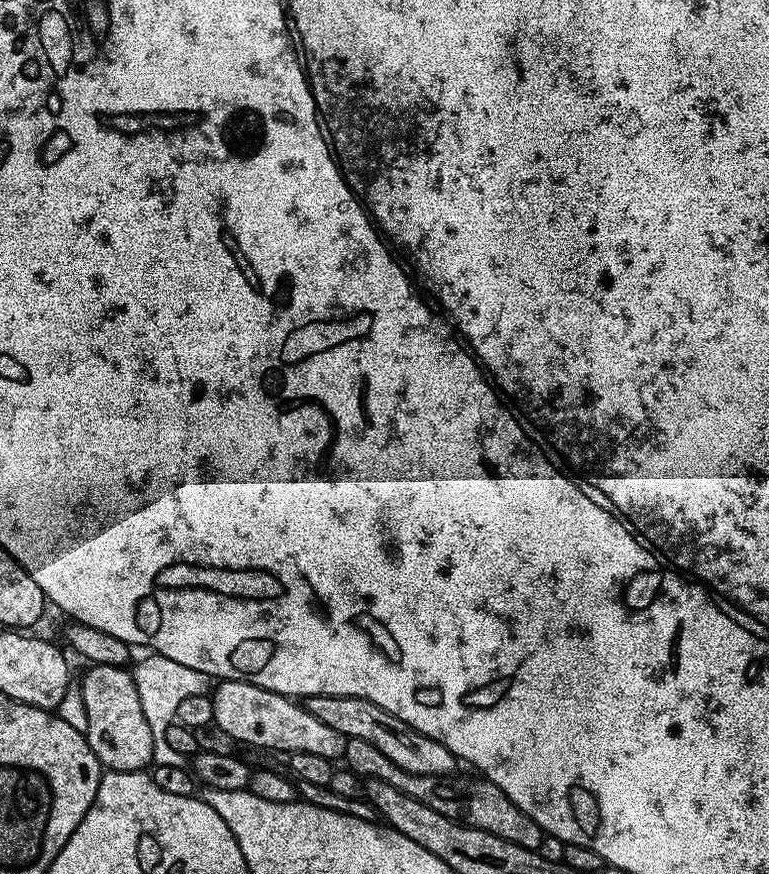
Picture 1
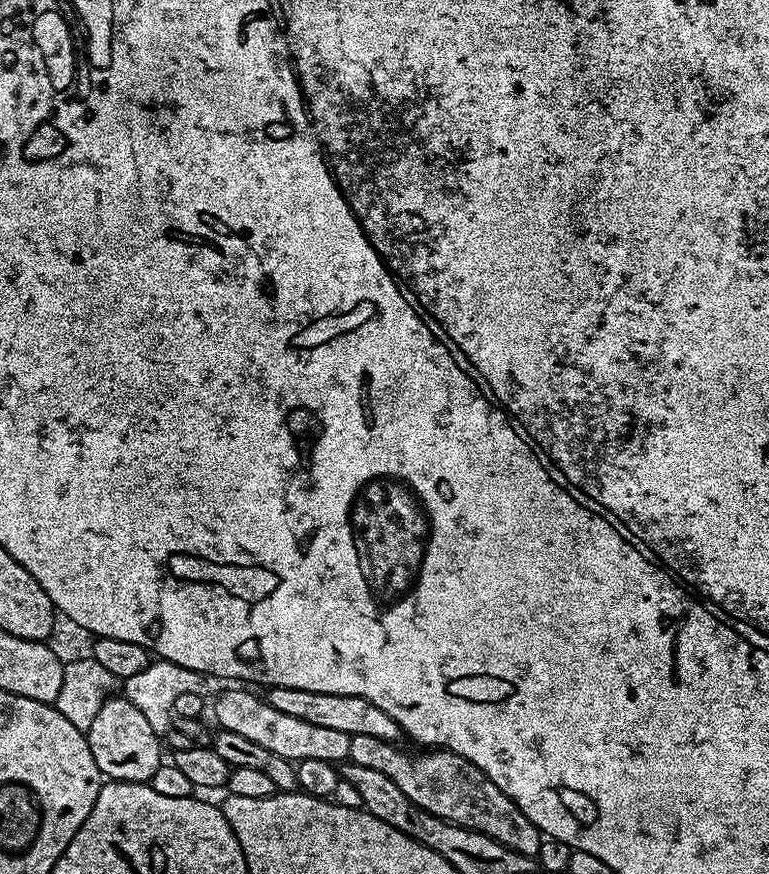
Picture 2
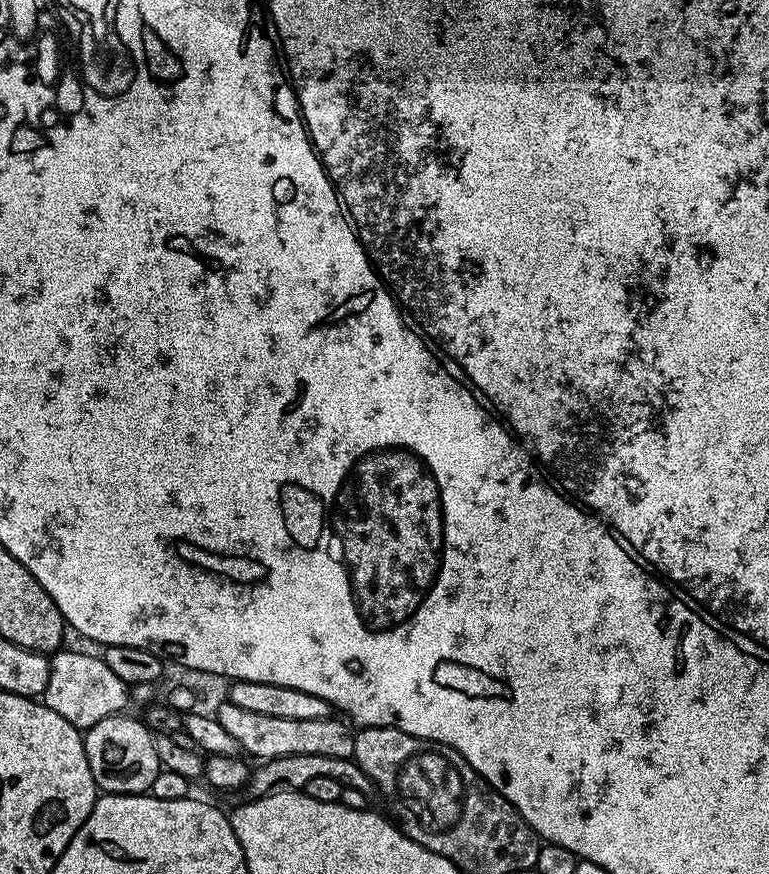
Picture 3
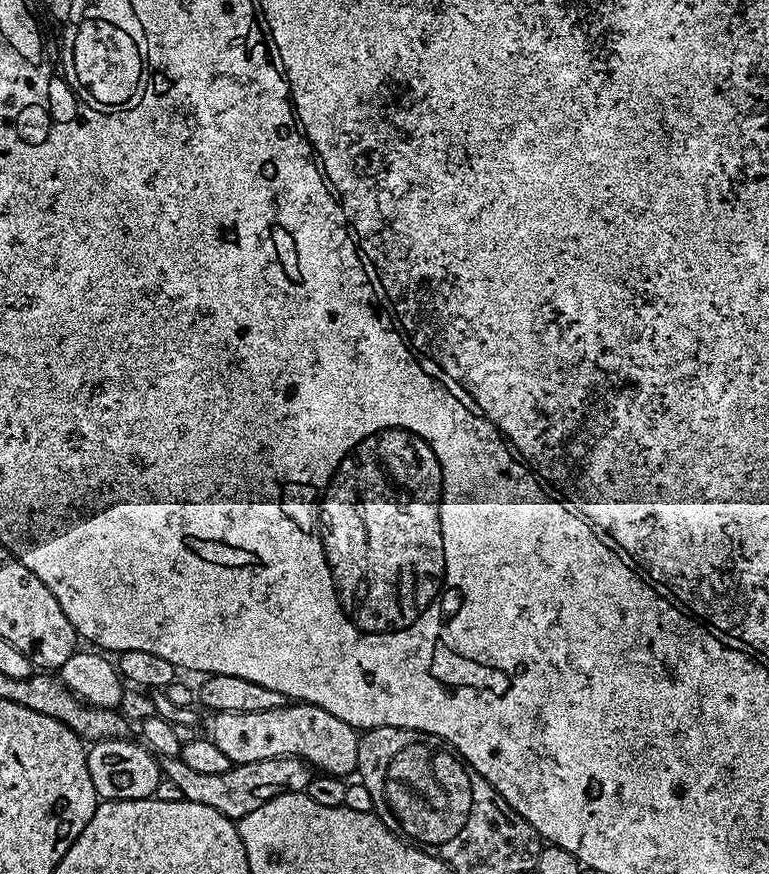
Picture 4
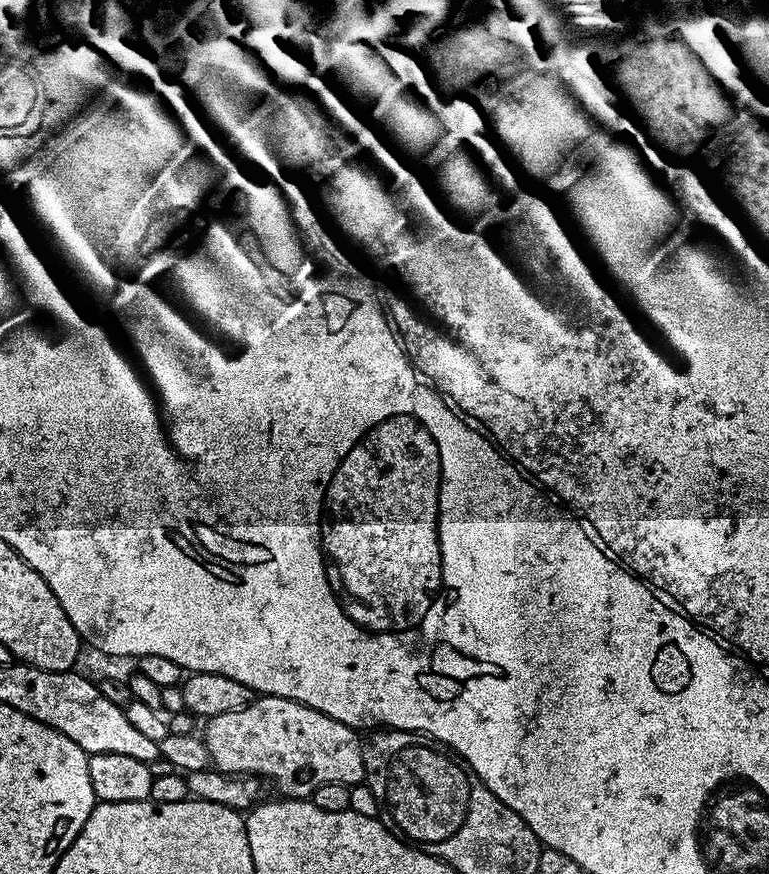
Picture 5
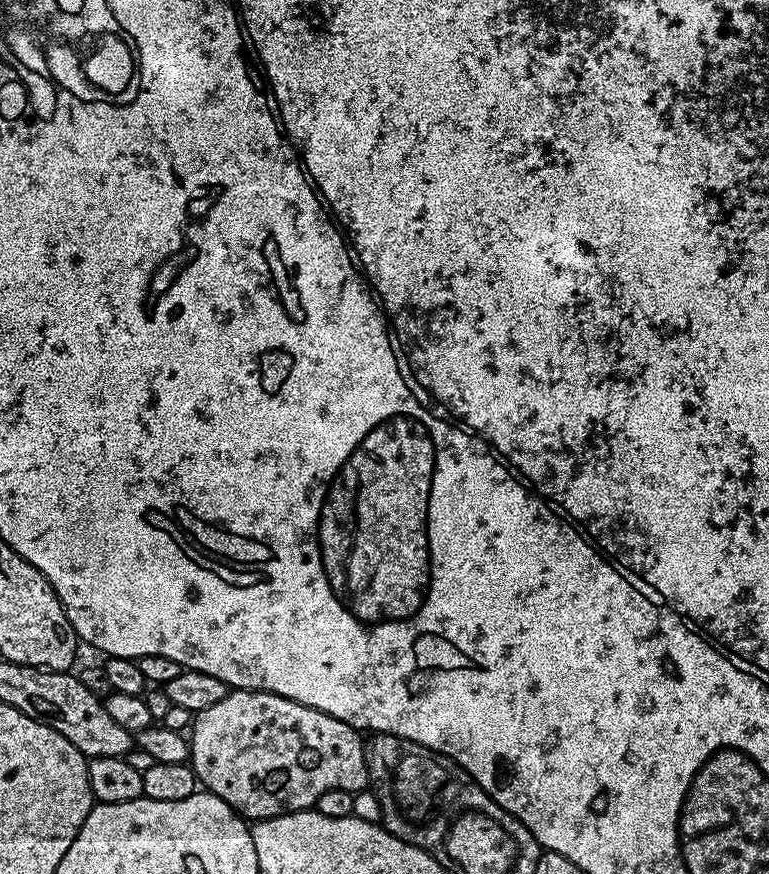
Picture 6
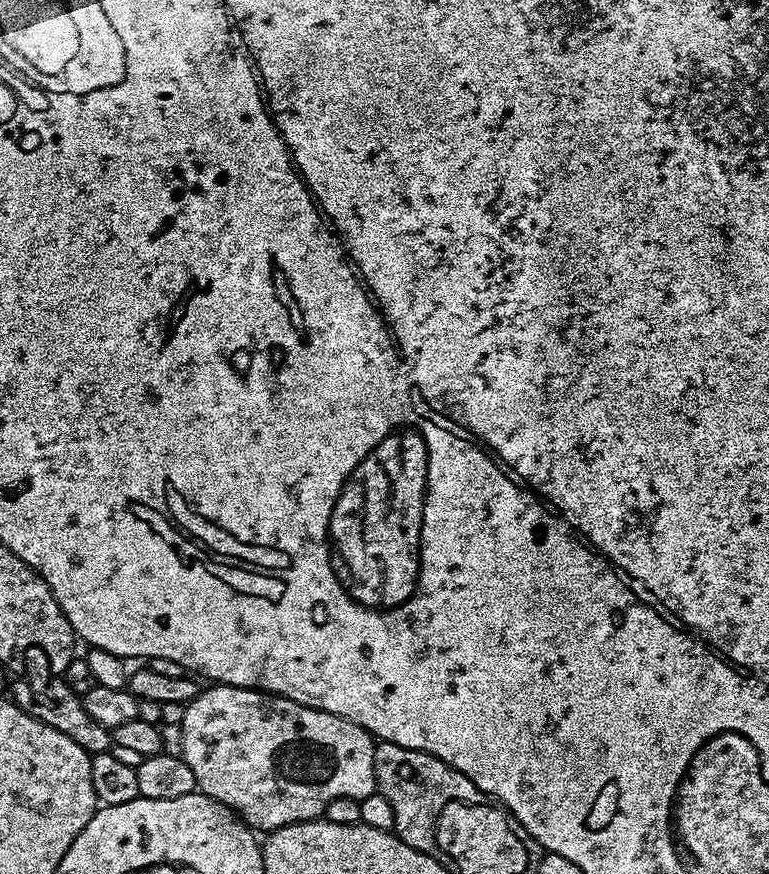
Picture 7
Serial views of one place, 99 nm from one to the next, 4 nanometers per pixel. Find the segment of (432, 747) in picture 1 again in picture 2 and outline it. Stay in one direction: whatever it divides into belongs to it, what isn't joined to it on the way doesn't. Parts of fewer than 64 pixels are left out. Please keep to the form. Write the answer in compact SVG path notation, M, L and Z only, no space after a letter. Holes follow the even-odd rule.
M272 686L267 689L266 699L274 710L290 714L290 718L302 718L310 726L327 726L330 730L342 730L342 734L353 737L358 734L370 734L370 738L382 738L393 742L399 741L402 729L386 710L378 710L374 702L350 694L322 694L314 690L298 690L290 686Z

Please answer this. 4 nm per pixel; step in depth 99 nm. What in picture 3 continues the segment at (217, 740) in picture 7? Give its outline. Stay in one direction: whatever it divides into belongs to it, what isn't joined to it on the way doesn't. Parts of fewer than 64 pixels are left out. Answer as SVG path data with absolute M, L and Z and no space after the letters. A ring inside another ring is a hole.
M221 702L217 706L214 717L249 757L257 756L257 761L260 762L290 754L326 754L330 758L349 758L354 750L353 729L348 729L349 725L343 719L296 722L294 718L270 718L267 714L250 714L250 710L242 710L242 706L227 702Z

